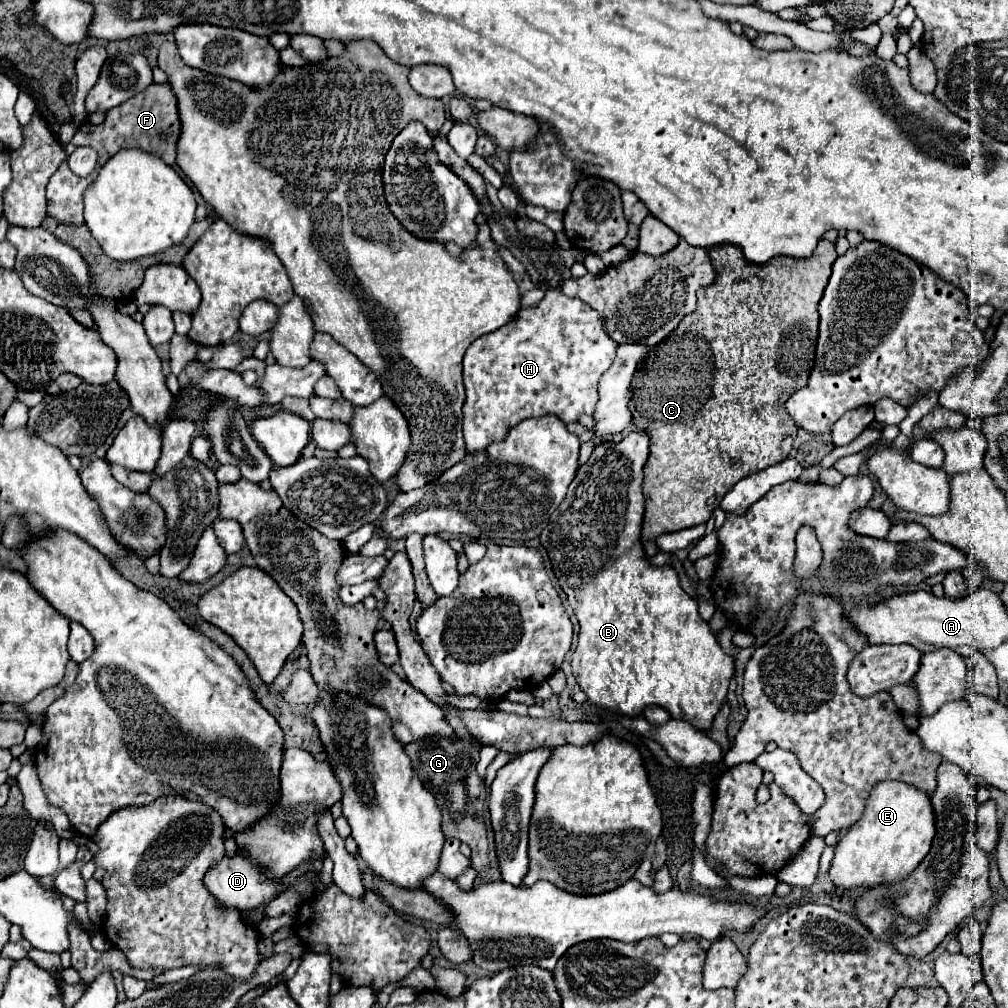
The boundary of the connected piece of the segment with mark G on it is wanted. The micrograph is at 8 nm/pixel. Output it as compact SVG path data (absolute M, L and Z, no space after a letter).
M428 737L416 743L404 745L406 755L410 757L414 771L418 779L422 779L424 787L432 791L440 811L442 811L442 831L446 837L456 837L462 843L466 843L472 849L472 867L476 869L478 877L484 877L490 869L488 859L488 833L484 823L484 801L488 797L484 781L476 775L478 765L478 753L480 747L474 739L462 739L456 741L440 739L440 737Z

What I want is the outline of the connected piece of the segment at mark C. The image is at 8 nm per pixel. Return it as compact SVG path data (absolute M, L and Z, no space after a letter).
M820 239L818 247L814 249L814 253L808 259L792 259L792 257L774 257L764 265L754 265L750 261L744 259L742 249L736 245L718 245L712 247L708 251L710 261L714 265L716 271L716 281L708 287L702 287L698 293L698 307L694 313L686 315L682 319L682 323L676 327L676 331L672 331L672 335L668 337L668 341L664 339L662 343L658 343L656 347L650 349L648 357L640 363L636 375L634 375L634 395L632 395L632 415L634 415L634 423L636 427L644 427L644 431L650 437L650 457L648 463L644 467L644 495L646 495L646 515L644 515L644 525L642 525L642 543L646 549L648 557L654 557L660 549L656 539L664 533L674 533L674 531L682 531L700 523L706 523L712 515L712 511L720 505L722 497L744 477L762 471L774 463L780 463L788 457L788 453L792 451L792 443L794 443L794 435L798 431L796 423L792 421L792 417L786 413L784 409L784 401L796 393L798 389L802 389L808 381L808 375L814 367L814 347L816 347L816 337L818 337L818 311L816 305L824 293L824 287L828 283L830 271L832 271L832 263L836 261L836 249L834 243Z

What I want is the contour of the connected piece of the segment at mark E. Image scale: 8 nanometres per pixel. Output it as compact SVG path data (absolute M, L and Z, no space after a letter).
M900 781L878 783L868 797L864 815L838 841L828 875L832 883L842 889L904 881L928 855L932 839L934 813L928 795Z

